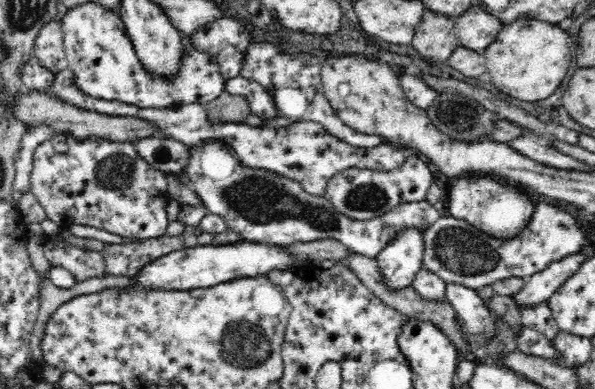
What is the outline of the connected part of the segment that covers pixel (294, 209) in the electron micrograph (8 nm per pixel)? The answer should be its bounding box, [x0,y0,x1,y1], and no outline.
[179,140,441,258]

